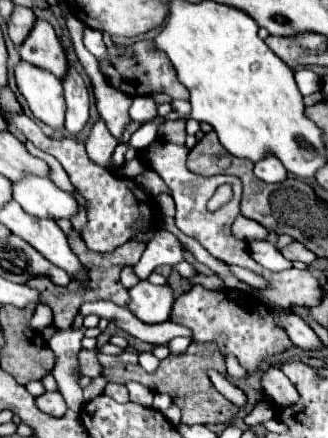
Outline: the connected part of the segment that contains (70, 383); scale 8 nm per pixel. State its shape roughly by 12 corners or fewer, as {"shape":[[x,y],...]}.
{"shape":[[82,329],[56,331],[48,341],[56,355],[52,375],[68,409],[86,405],[78,353]]}

